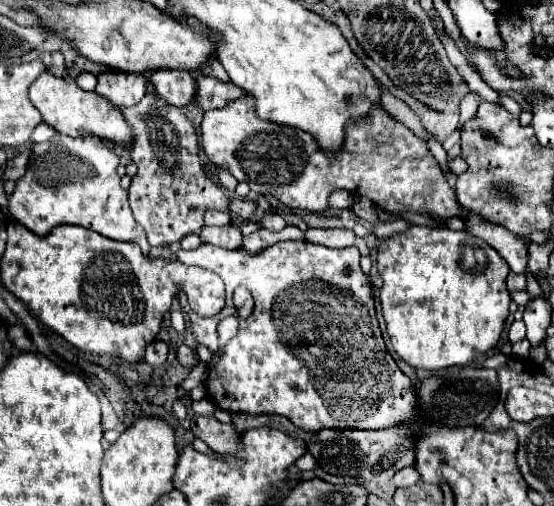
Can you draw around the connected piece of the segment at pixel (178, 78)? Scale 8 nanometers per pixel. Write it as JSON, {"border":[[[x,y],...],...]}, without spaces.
{"border":[[[158,69],[152,73],[152,89],[174,107],[186,107],[196,97],[194,75],[180,69]]]}

